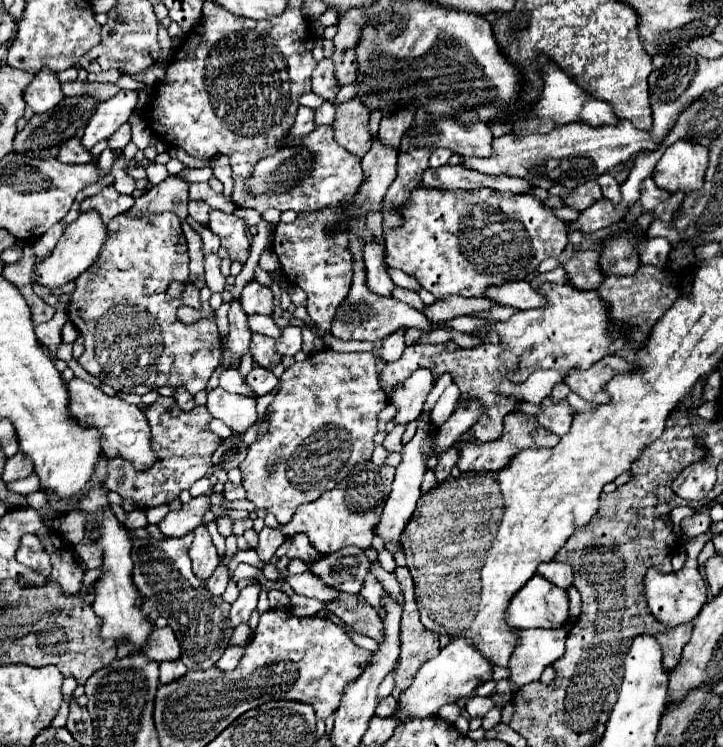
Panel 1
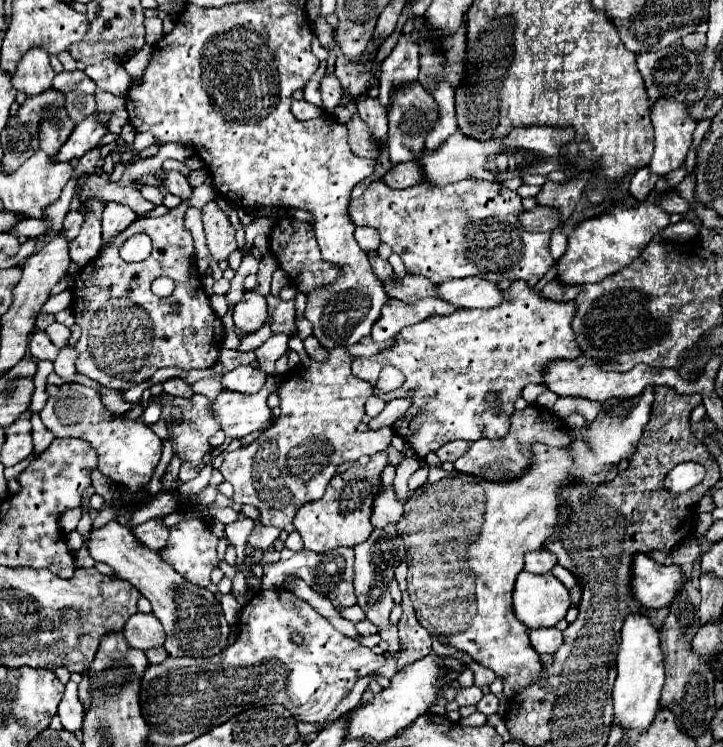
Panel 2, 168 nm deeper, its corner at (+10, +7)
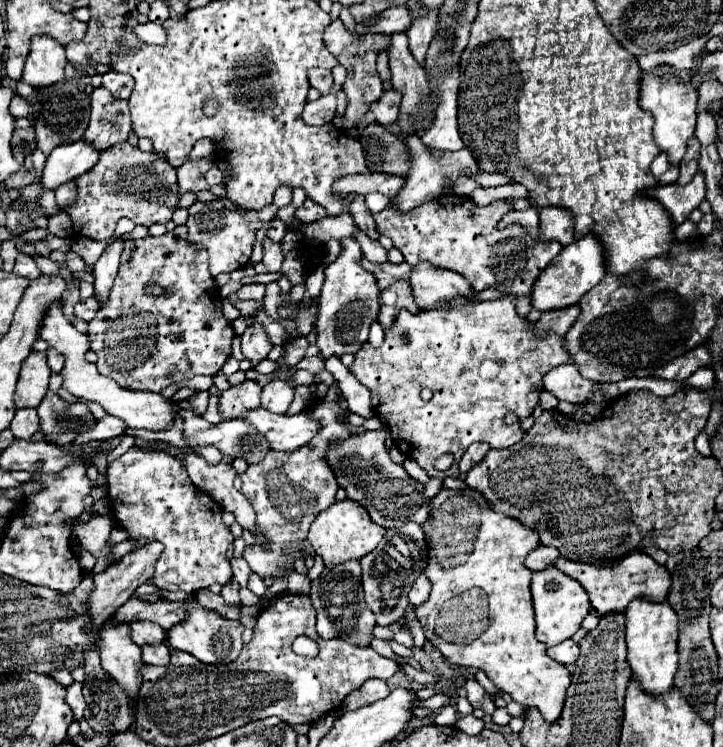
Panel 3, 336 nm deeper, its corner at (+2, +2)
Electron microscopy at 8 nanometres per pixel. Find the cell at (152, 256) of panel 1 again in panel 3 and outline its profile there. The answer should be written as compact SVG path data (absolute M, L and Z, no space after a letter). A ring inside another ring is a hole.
M176 226L164 236L146 236L142 240L126 240L122 264L110 292L110 300L102 306L94 320L88 322L90 350L98 356L98 372L114 378L128 390L162 392L166 386L192 378L192 376L216 376L232 350L232 324L222 314L222 296L214 278L208 272L208 254L198 250L186 240L186 226ZM146 284L158 284L168 294L152 298L144 294Z

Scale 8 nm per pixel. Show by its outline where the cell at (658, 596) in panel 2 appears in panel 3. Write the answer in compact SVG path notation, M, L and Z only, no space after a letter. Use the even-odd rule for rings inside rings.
M630 552L626 558L612 562L610 566L590 566L590 564L582 564L582 562L572 562L564 556L558 556L558 562L554 562L554 566L558 570L562 570L564 574L570 574L572 578L576 578L586 592L590 594L590 602L592 602L592 614L602 616L602 614L610 614L614 610L626 610L628 604L634 598L650 598L652 602L664 602L668 596L668 588L670 588L670 574L664 566L656 564L648 554L644 552Z

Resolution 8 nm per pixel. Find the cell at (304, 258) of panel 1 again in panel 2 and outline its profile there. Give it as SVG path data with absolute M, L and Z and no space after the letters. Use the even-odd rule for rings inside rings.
M290 219L290 221L278 221L270 233L270 249L272 255L278 259L280 269L286 269L286 275L290 277L290 281L296 285L298 291L302 291L304 295L310 295L314 289L322 289L330 283L336 281L338 277L338 267L334 263L322 261L312 225L308 221L298 221L298 219Z

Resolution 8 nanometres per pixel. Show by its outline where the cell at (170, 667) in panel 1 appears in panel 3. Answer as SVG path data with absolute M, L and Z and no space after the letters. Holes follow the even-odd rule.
M166 644L142 646L142 662L144 664L166 664L166 662L170 662L168 646Z

